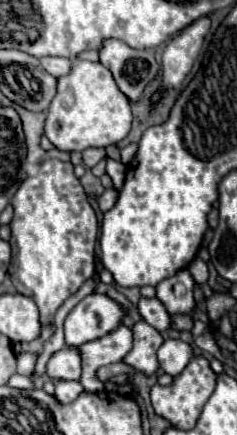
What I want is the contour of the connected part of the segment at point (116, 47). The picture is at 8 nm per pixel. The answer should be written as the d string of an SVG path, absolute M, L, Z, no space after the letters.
M118 39L104 41L100 51L100 63L110 69L118 89L132 101L140 101L146 87L158 77L160 65L152 51L130 49Z

